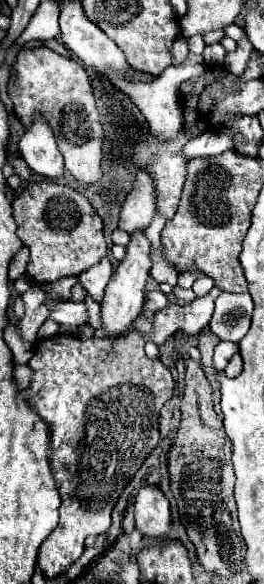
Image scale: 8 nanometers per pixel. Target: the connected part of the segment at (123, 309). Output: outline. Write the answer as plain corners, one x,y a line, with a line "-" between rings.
134,231
132,241
130,241
130,245
126,249
128,249
128,253
126,253
124,261
120,261
116,273
112,275
112,279
110,279
108,287
106,287
104,301
100,303
102,305
102,313
100,313
102,315
102,329
108,333
110,341
124,335
130,329
132,321
142,313
144,285
146,285
146,279
148,279
150,267
152,267
150,241
144,237
144,231

